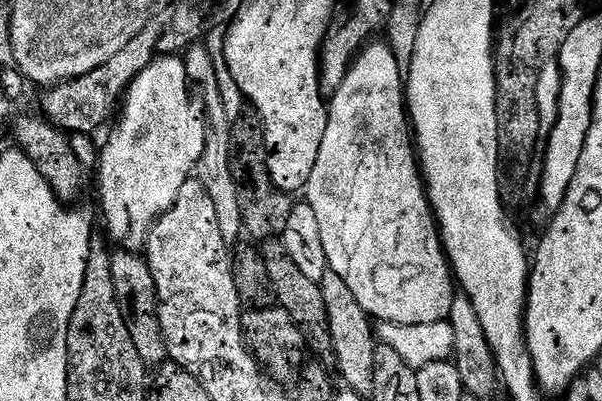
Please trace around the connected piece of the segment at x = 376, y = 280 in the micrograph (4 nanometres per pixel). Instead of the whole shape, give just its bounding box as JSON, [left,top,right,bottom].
[305,43,457,325]

